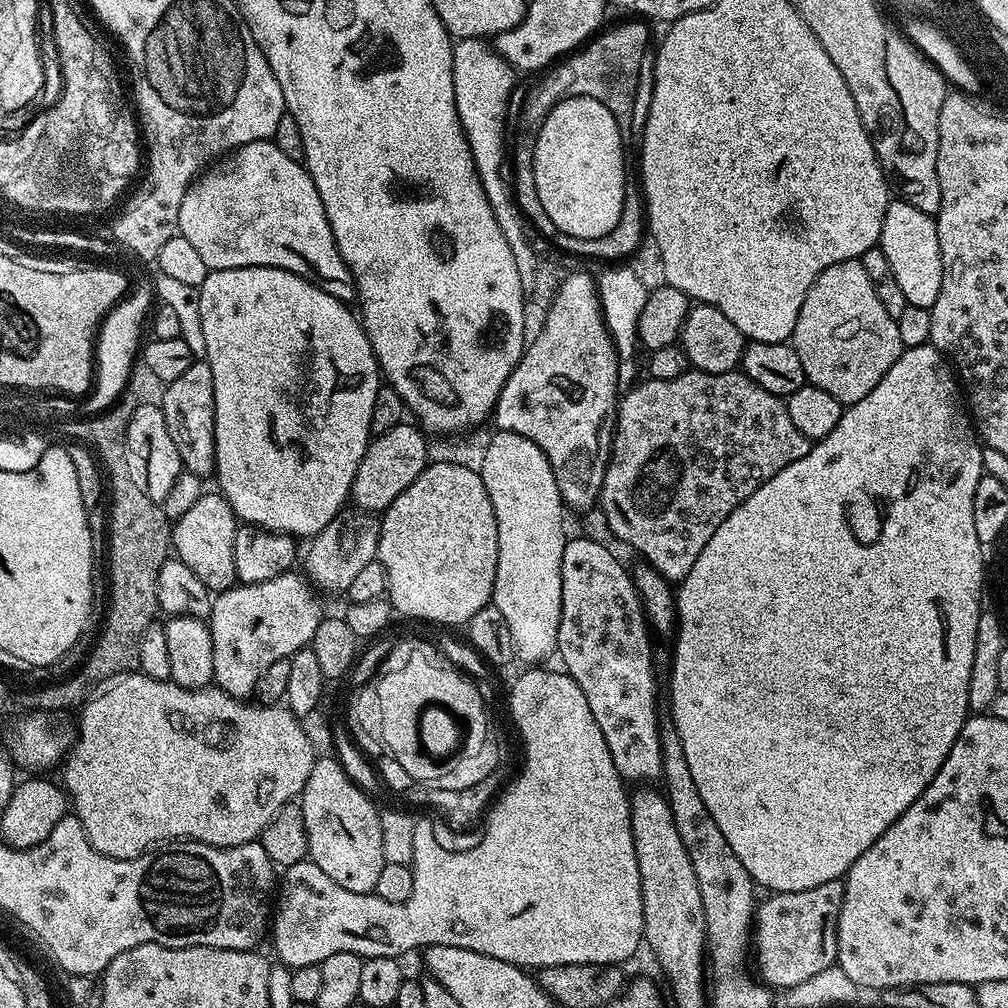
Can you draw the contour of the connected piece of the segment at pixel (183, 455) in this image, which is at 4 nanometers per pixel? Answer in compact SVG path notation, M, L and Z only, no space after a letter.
M193 359L186 374L174 378L164 389L164 397L159 402L166 418L166 430L178 446L178 458L183 471L201 478L208 478L216 470L216 443L214 442L214 374L205 359Z

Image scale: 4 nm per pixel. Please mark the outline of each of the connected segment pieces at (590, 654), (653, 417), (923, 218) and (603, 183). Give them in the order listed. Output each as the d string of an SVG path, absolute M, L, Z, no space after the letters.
M580 536L577 540L569 539L562 550L562 618L558 622L558 638L556 639L556 652L562 663L563 671L572 677L574 682L586 694L586 706L590 706L590 714L594 714L594 722L598 722L598 730L602 730L602 738L606 738L606 746L610 746L610 754L614 758L614 766L625 782L644 780L640 782L656 782L663 777L662 754L660 753L660 730L662 721L656 713L656 664L652 661L652 640L650 625L644 617L644 607L640 601L638 590L632 581L631 571L607 548L596 540L587 540Z
M689 370L686 374L682 374L682 378L670 378L669 380L644 378L637 388L626 392L618 400L616 431L612 438L608 469L604 472L604 481L600 487L598 508L604 511L604 520L608 523L609 530L622 543L629 544L636 552L641 552L644 555L641 557L653 568L657 568L668 581L679 582L686 578L686 574L690 574L690 566L694 566L694 562L698 562L698 554L702 554L702 546L706 546L706 542L710 542L710 538L714 538L714 530L718 530L718 526L722 526L722 522L726 522L730 513L743 500L750 498L750 494L754 494L754 490L758 490L758 486L762 486L762 482L774 478L774 474L778 474L778 470L782 470L790 462L798 462L798 458L805 456L808 453L810 442L802 434L802 430L798 430L798 426L794 426L794 421L790 419L788 413L787 403L781 397L770 394L770 390L762 390L762 386L758 386L758 382L754 382L740 370L722 374Z
M893 199L882 218L878 246L886 254L894 282L906 294L906 302L931 310L934 302L938 302L938 290L942 290L942 250L938 246L935 219L918 210L918 206L910 206L910 202Z
M571 96L550 110L546 122L536 135L534 146L534 186L538 186L538 202L542 202L542 210L546 210L546 218L554 222L559 235L573 236L576 239L602 238L618 225L622 217L624 196L624 144L625 137L620 135L620 127L598 102L589 96Z

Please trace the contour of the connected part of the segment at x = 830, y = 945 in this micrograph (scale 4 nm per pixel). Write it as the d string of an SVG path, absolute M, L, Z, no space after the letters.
M843 879L822 882L822 886L814 886L814 890L777 892L770 899L759 901L754 917L754 968L756 964L759 979L773 990L787 990L833 967L838 946L838 914L843 901Z

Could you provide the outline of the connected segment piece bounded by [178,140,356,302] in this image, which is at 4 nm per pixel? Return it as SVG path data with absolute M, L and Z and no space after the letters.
M272 140L250 142L246 146L235 149L231 154L225 155L219 162L213 163L211 167L201 172L189 184L186 194L182 198L182 210L178 210L178 222L180 223L179 235L184 236L186 242L192 243L198 249L198 255L206 261L206 266L209 270L217 268L281 268L306 278L311 284L326 290L326 294L330 294L334 298L345 302L356 300L356 279L350 274L342 254L338 254L338 246L334 242L334 234L330 230L328 215L322 206L322 198L318 194L318 186L314 186L314 178L308 173L307 167L301 161L286 158L285 154L282 154L282 151Z

